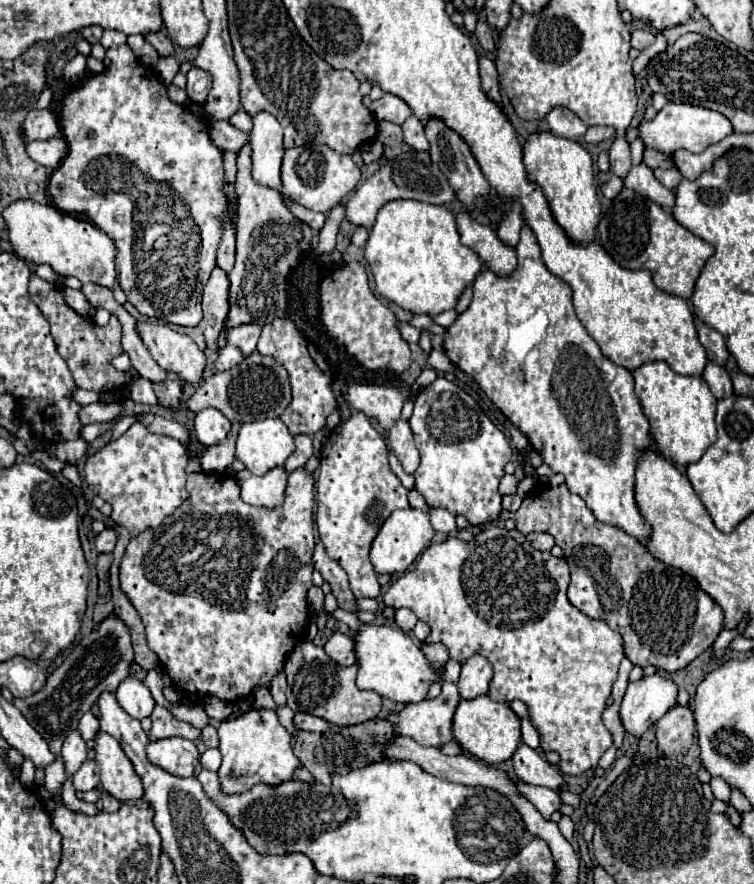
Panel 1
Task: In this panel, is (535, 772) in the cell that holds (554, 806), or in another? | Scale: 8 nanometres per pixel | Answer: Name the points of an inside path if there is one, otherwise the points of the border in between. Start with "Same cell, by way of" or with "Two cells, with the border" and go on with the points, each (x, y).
Two cells, with the border (519, 781), (524, 781), (526, 784), (531, 784), (534, 786), (552, 788), (552, 790), (559, 792)

